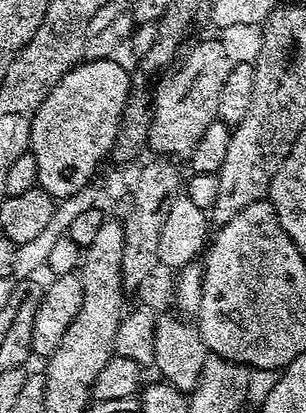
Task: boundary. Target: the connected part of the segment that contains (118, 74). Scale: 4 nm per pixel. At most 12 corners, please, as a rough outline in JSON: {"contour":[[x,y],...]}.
{"contour":[[82,60],[43,99],[37,183],[73,196],[108,158],[128,68]]}

